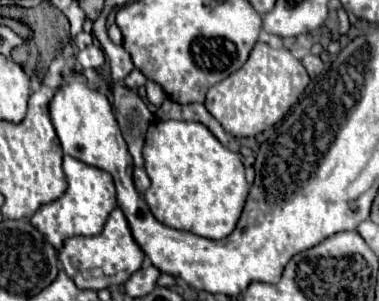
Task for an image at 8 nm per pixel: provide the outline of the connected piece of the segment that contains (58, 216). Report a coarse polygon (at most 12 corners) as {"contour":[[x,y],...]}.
{"contour":[[64,155],[64,195],[30,223],[62,247],[98,235],[118,205],[112,175]]}

